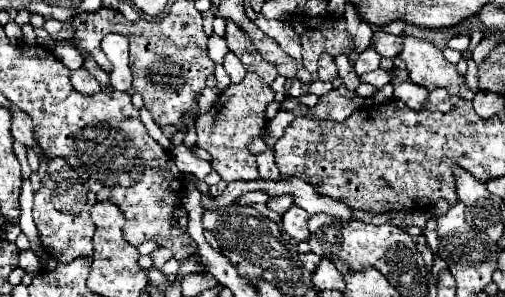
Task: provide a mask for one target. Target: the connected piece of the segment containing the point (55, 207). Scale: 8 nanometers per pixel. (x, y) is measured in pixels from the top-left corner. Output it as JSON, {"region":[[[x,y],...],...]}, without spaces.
{"region":[[[56,157],[48,161],[42,187],[34,195],[34,223],[46,253],[58,263],[68,263],[76,257],[92,257],[92,235],[96,225],[90,219],[90,207],[94,203],[96,195],[64,159]]]}

